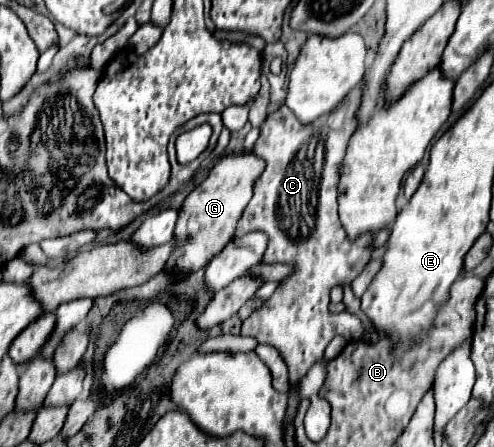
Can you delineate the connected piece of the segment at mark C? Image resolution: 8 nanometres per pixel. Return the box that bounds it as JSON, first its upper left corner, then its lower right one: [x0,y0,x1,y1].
[235,84,375,384]

